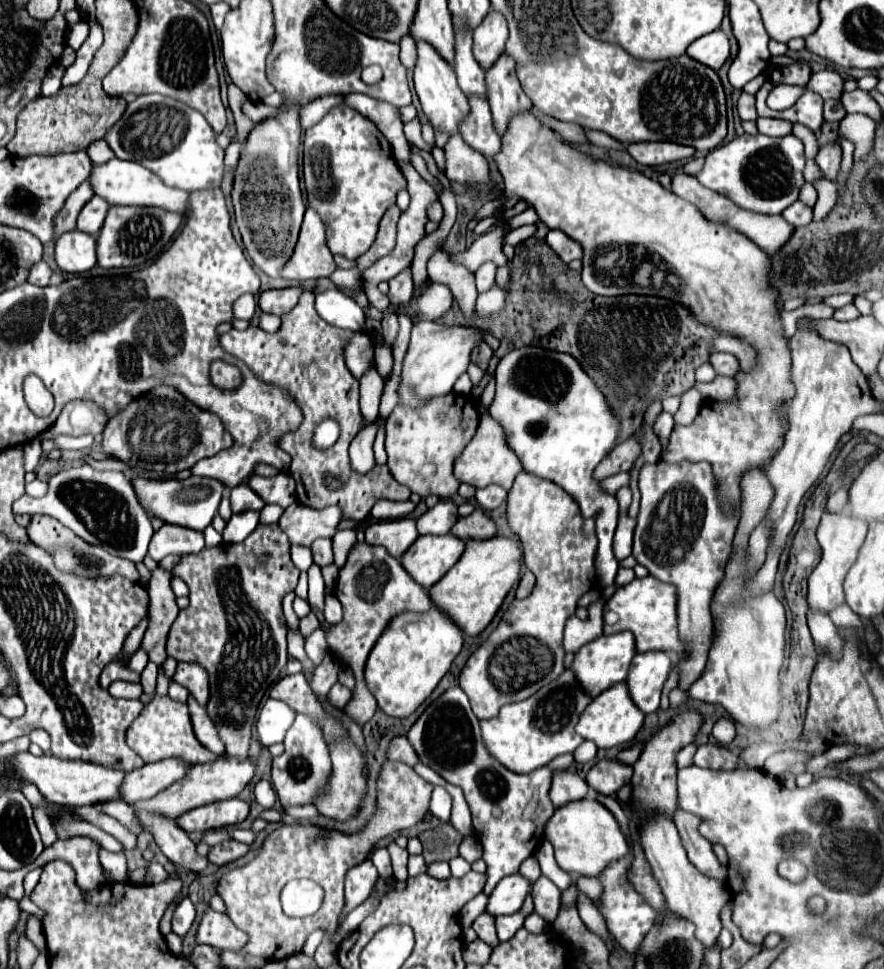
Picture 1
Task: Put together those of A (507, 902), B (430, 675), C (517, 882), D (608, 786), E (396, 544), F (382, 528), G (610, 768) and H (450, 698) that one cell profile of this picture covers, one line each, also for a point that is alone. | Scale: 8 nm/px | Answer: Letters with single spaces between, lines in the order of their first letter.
A C
B
D G
E F
H

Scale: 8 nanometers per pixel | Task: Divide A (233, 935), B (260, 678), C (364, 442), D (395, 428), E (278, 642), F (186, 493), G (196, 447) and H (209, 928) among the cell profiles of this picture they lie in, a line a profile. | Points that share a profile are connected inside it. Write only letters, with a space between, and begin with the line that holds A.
A H
B E
C
D
F
G

